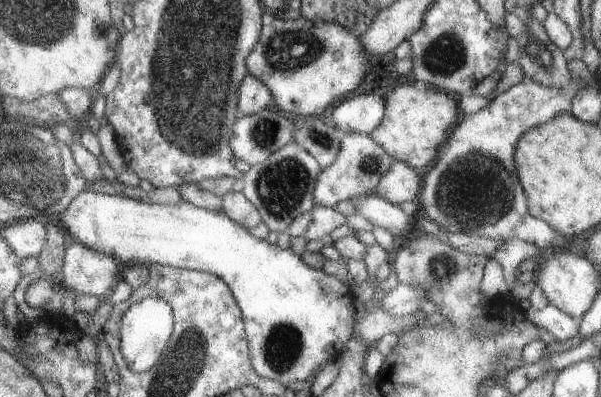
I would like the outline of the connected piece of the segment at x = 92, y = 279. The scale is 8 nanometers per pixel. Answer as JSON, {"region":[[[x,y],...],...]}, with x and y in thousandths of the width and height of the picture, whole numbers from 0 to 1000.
{"region":[[[113,610],[103,642],[101,720],[120,728],[126,741],[151,741],[168,753],[198,705],[205,675],[206,670],[188,650],[151,635],[148,625],[138,625],[135,615]]]}

